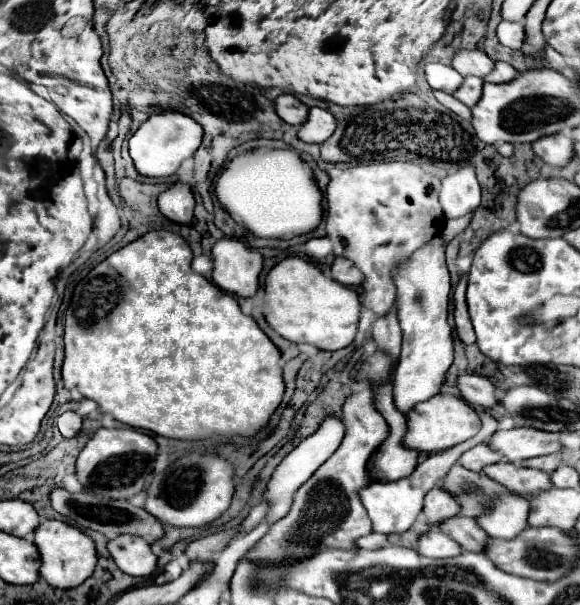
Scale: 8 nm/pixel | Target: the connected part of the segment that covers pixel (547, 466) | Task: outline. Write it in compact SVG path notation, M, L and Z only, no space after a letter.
M549 454L549 456L539 456L539 458L529 458L529 460L523 460L521 466L531 466L531 468L539 468L547 474L551 474L557 466L561 464L559 460L559 454Z

